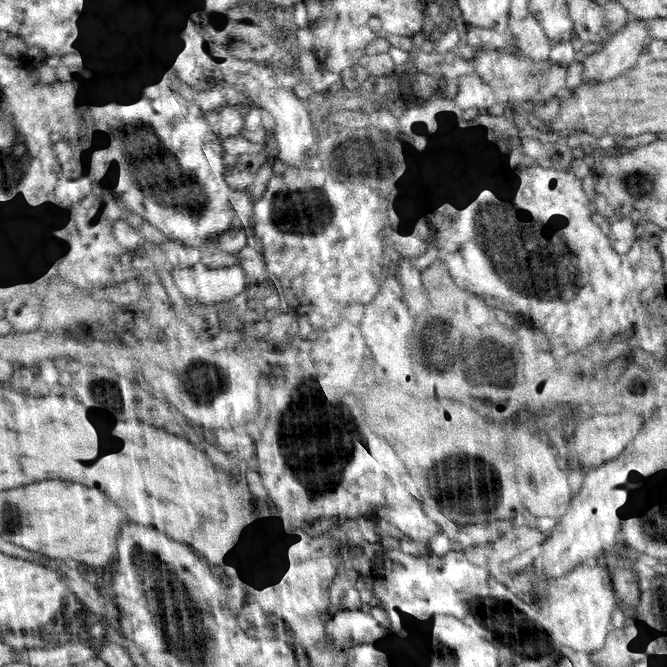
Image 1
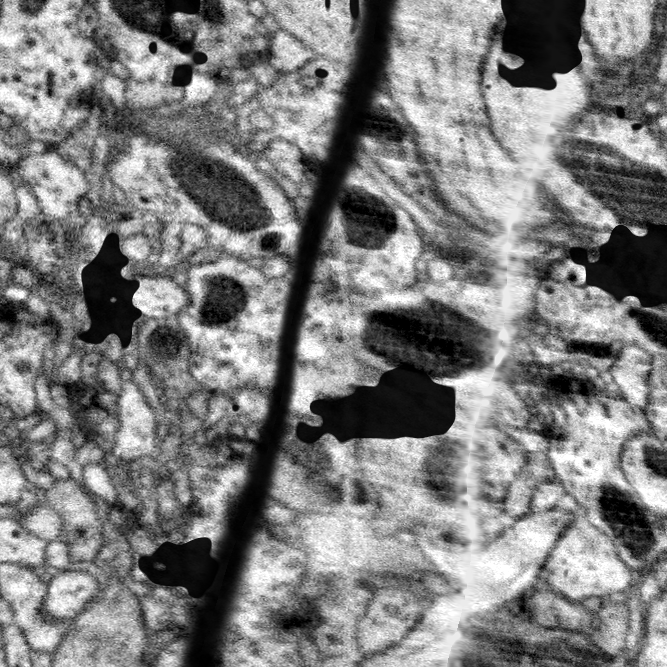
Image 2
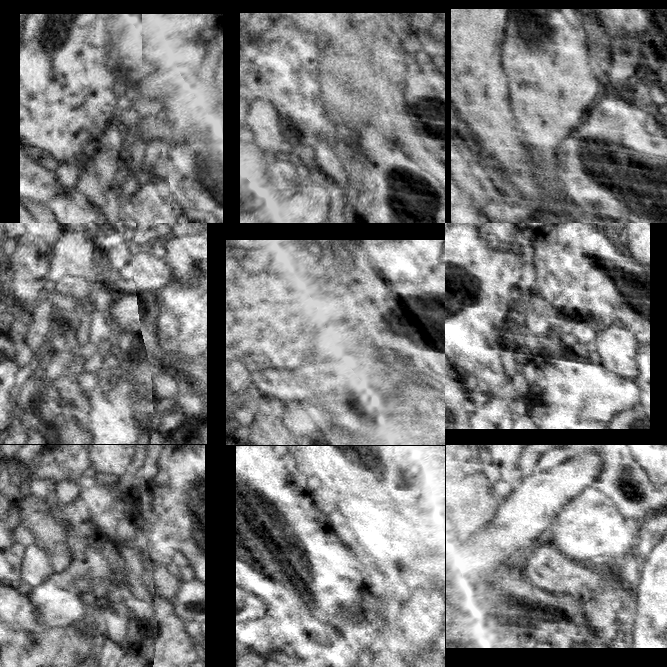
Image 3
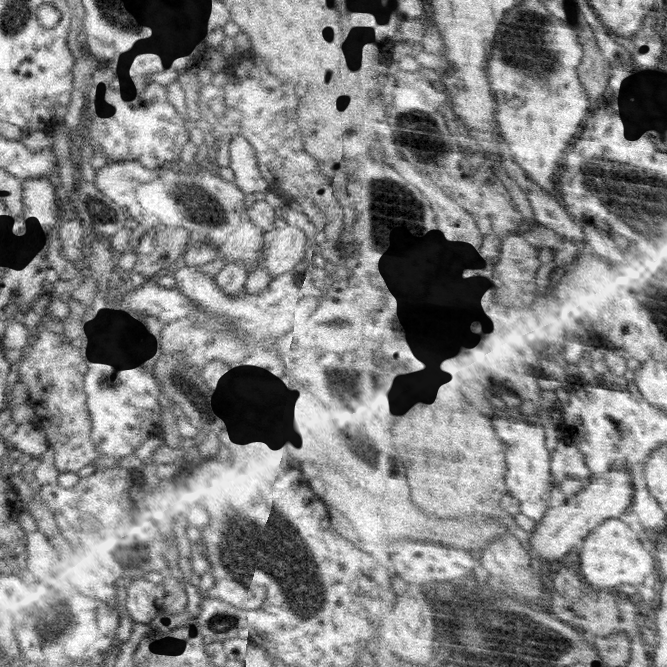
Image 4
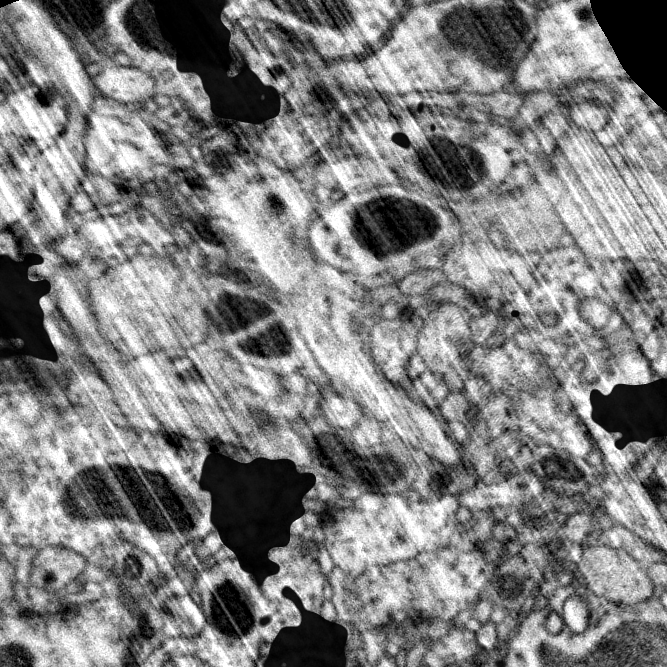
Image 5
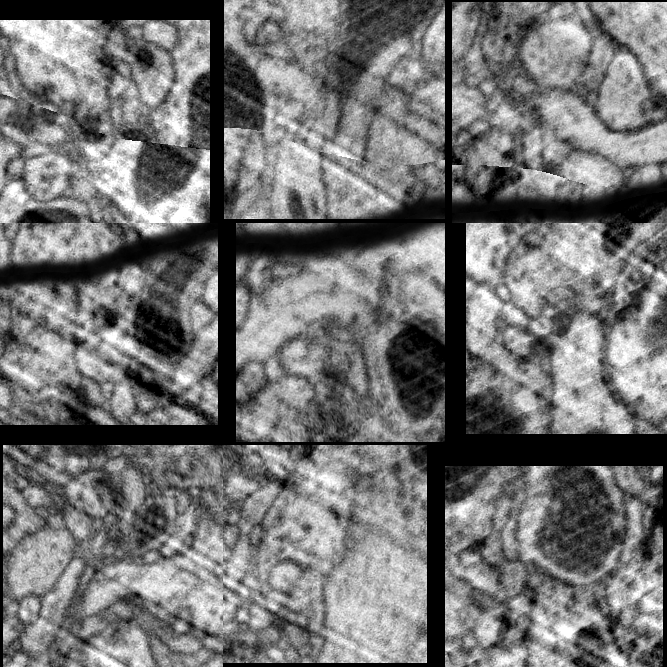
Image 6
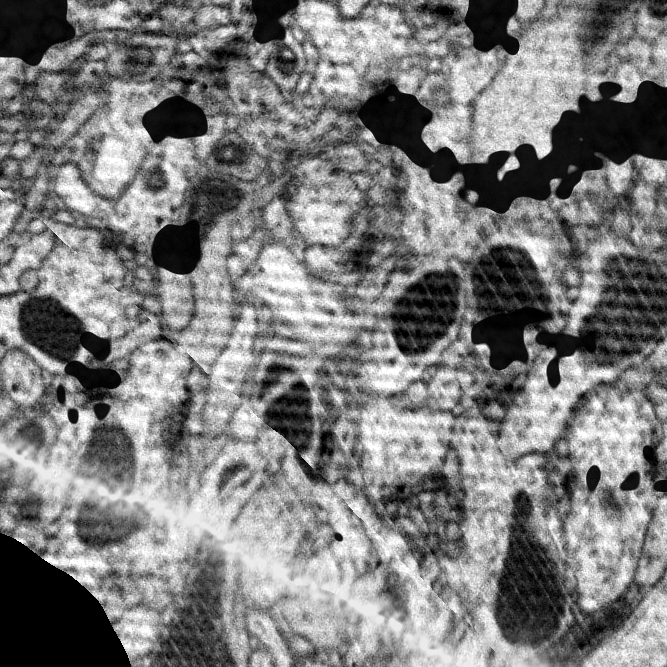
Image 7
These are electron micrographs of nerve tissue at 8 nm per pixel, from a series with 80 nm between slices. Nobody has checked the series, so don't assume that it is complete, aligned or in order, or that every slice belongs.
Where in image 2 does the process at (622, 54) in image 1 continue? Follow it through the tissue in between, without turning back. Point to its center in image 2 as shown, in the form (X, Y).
(69, 592)

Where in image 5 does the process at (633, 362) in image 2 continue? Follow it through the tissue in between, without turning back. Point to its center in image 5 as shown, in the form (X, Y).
(130, 84)

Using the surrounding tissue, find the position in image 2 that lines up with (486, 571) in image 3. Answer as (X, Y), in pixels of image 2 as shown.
(487, 606)

